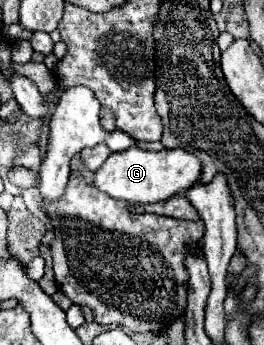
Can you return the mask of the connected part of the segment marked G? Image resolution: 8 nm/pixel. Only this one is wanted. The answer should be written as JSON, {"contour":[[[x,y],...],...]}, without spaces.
{"contour":[[[132,146],[124,152],[110,154],[108,160],[94,172],[92,182],[100,192],[116,200],[124,200],[130,206],[136,206],[136,204],[166,200],[174,194],[188,190],[192,184],[198,182],[200,170],[202,170],[200,160],[196,160],[196,156],[192,156],[190,152],[184,152],[182,148],[176,148],[176,150],[164,148],[160,152],[148,152],[148,150],[140,150]]]}

